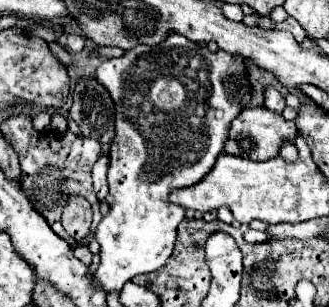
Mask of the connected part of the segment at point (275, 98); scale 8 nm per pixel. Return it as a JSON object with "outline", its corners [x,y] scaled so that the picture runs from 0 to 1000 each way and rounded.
{"outline":[[[805,277],[799,309],[805,309],[805,349],[824,355],[830,368],[854,375],[860,355],[866,355],[866,316],[836,283],[824,283],[824,277]]]}

